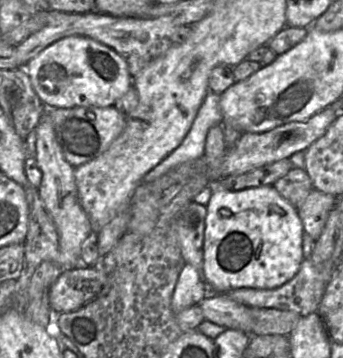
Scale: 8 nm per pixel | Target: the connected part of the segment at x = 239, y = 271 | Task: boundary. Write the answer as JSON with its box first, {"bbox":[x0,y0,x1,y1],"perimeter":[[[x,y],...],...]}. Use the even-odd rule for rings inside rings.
{"bbox":[202,124,305,294],"perimeter":[[[216,124],[208,130],[205,140],[204,157],[212,195],[207,204],[205,220],[202,277],[217,294],[225,294],[241,287],[258,289],[280,287],[297,274],[305,259],[303,256],[304,230],[297,208],[282,197],[273,185],[250,187],[238,191],[223,188],[220,184],[220,166],[225,153],[223,126]]]}

